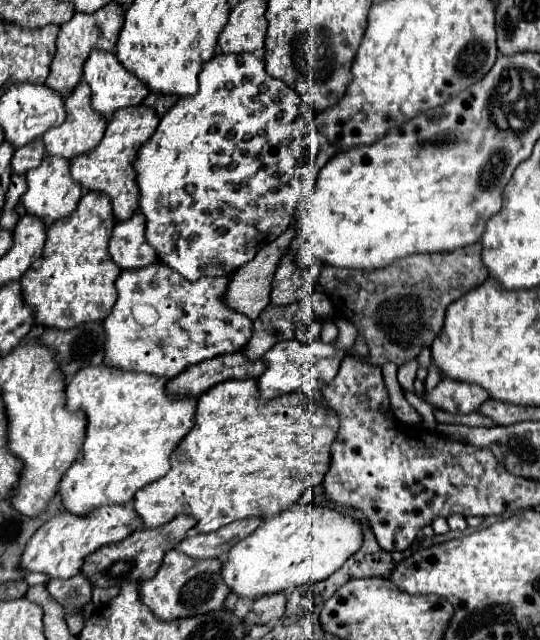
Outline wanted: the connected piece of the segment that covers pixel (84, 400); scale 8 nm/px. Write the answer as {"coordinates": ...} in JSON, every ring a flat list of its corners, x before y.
{"coordinates":[[107,364,87,366,87,370,79,370,73,376,73,380,67,384,67,406,69,410,87,412,87,438,77,460,63,474,59,484,59,494,67,510,83,516,101,506,129,504,139,488,159,480,169,472,171,452,195,424,197,398,177,398,169,394,167,382,167,378,145,372,127,372]]}

